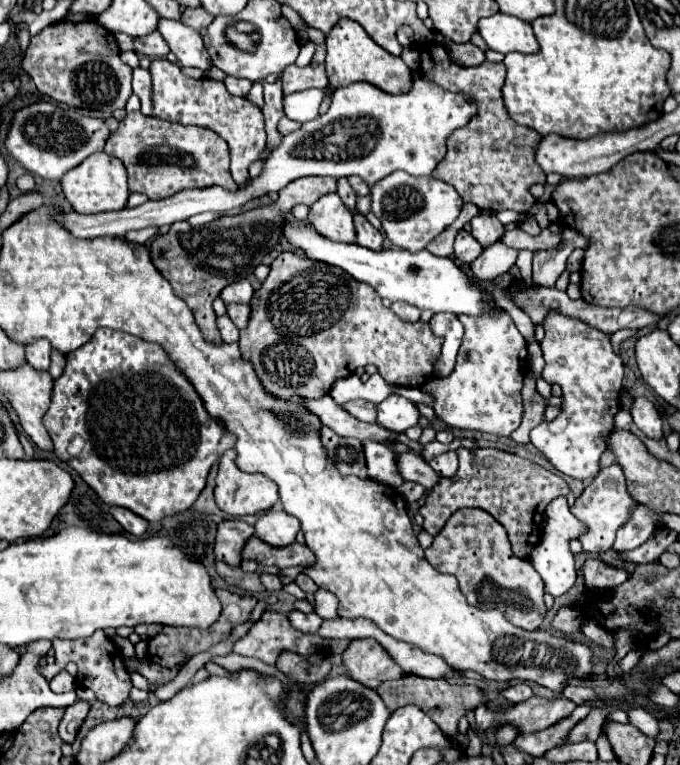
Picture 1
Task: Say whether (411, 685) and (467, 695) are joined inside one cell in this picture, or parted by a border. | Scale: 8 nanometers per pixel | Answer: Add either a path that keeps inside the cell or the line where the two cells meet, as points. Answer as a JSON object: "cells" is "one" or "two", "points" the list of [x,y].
{"cells":"one","points":[[428,698]]}

